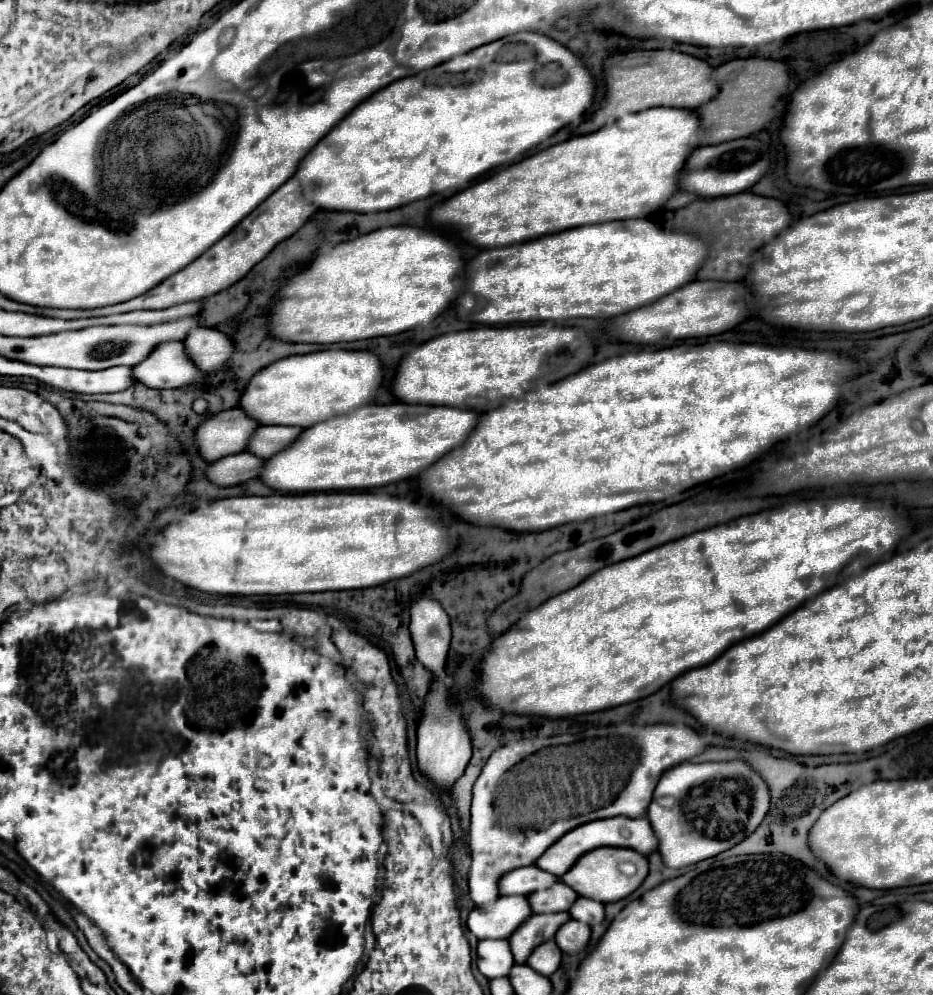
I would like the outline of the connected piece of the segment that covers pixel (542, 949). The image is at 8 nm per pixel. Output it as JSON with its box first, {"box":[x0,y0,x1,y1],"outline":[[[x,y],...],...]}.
{"box":[528,939,562,975],"outline":[[[554,939],[542,943],[540,947],[536,947],[536,951],[530,955],[528,965],[538,971],[540,975],[552,975],[562,963],[562,951],[556,947]]]}

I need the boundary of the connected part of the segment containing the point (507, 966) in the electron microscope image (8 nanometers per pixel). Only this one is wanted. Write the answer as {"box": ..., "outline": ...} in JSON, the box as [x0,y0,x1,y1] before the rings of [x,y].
{"box":[478,941,514,979],"outline":[[[480,941],[478,943],[478,969],[488,979],[496,977],[508,977],[508,971],[514,967],[512,951],[508,947],[508,941]]]}

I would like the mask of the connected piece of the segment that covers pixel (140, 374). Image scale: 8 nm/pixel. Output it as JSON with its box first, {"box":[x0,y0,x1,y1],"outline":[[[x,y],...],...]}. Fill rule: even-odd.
{"box":[134,343,204,389],"outline":[[[162,343],[160,347],[156,347],[156,351],[152,351],[152,355],[148,359],[144,359],[142,363],[138,363],[134,367],[134,377],[144,383],[146,387],[152,389],[178,389],[178,387],[186,387],[196,383],[204,373],[194,365],[194,361],[190,359],[190,355],[186,353],[184,343]]]}

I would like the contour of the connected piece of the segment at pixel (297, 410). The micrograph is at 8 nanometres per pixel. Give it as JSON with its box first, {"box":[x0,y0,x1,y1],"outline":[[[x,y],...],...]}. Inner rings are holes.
{"box":[240,349,386,429],"outline":[[[328,349],[328,351],[318,351],[318,353],[308,353],[308,355],[292,355],[286,359],[280,359],[262,371],[258,371],[242,399],[240,407],[248,411],[248,415],[262,425],[286,425],[308,429],[317,423],[322,423],[326,419],[332,419],[336,415],[344,415],[356,407],[368,405],[374,401],[378,389],[384,385],[386,379],[386,369],[384,363],[376,353],[370,351],[346,351],[346,349]]]}

